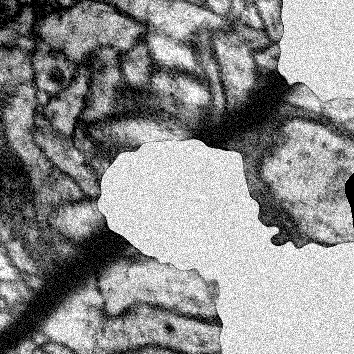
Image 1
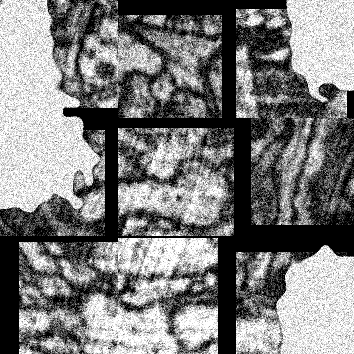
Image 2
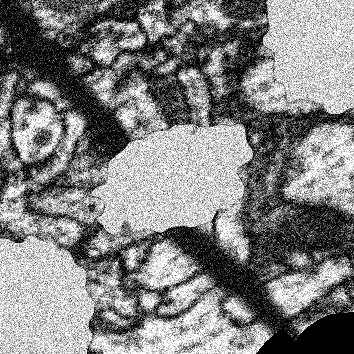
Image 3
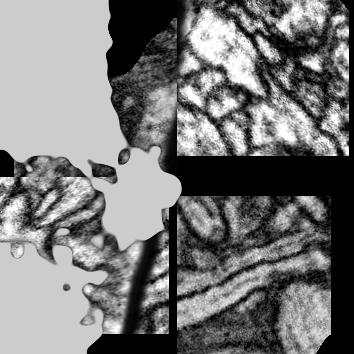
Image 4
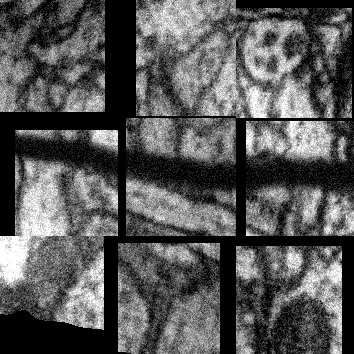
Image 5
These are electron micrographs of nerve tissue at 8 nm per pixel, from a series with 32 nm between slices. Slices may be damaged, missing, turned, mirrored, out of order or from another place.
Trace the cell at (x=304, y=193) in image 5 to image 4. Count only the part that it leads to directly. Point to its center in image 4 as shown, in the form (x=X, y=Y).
(x=286, y=121)

